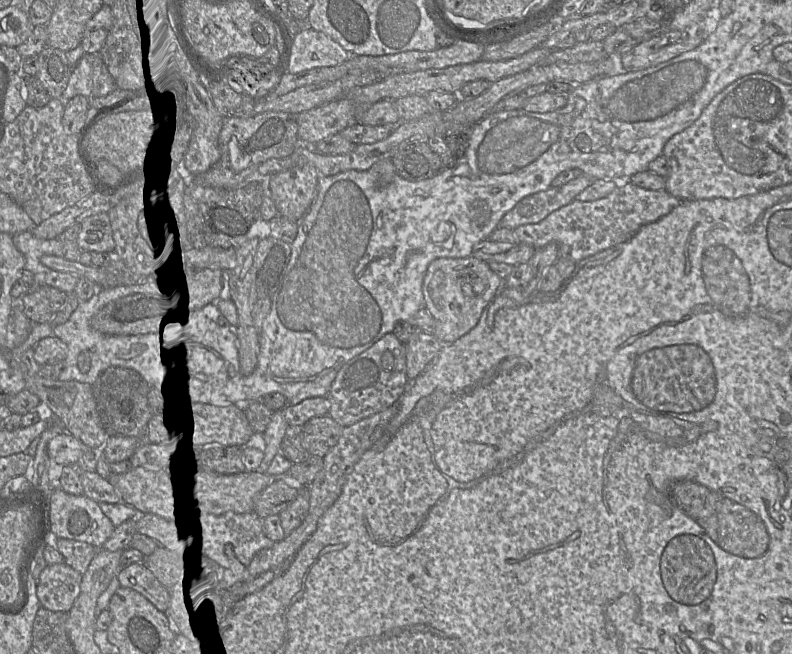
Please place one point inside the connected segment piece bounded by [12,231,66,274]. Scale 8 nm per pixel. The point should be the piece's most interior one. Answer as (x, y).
(33, 248)

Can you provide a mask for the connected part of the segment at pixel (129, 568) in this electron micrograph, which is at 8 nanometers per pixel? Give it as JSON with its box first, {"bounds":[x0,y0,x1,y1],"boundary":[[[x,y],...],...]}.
{"bounds":[117,562,169,612],"boundary":[[[144,562],[123,565],[117,575],[120,586],[131,588],[147,600],[159,611],[164,612],[169,606],[169,595],[166,587],[156,578]]]}

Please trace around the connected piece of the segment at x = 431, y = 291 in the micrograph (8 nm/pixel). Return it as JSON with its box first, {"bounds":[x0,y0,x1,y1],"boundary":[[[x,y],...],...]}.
{"bounds":[422,256,504,344],"boundary":[[[474,256],[433,260],[427,268],[422,288],[425,307],[435,320],[434,335],[438,341],[450,344],[470,332],[503,285],[504,280],[485,261]]]}

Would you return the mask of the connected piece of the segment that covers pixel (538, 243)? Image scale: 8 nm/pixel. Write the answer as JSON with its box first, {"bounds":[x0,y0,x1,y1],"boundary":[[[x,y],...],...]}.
{"bounds":[514,180,681,263],"boundary":[[[628,180],[616,181],[616,185],[616,188],[604,198],[587,202],[574,199],[571,203],[550,213],[539,223],[515,228],[514,234],[520,242],[533,246],[535,249],[554,242],[558,245],[558,258],[570,258],[577,263],[630,240],[641,227],[658,221],[681,202],[665,189],[645,189]]]}

